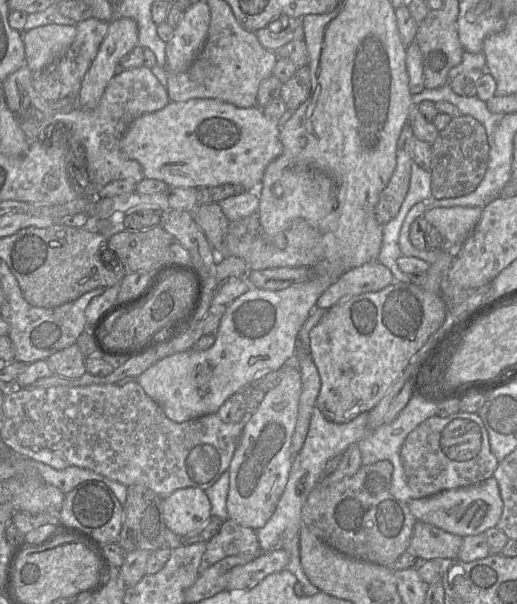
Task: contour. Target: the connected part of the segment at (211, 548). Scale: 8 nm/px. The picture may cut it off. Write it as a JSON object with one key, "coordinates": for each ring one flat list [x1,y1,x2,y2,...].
{"coordinates":[[227,519,220,531,206,543,206,551,201,559,198,573,200,575,218,561,229,556,261,554,262,549,256,531]]}

